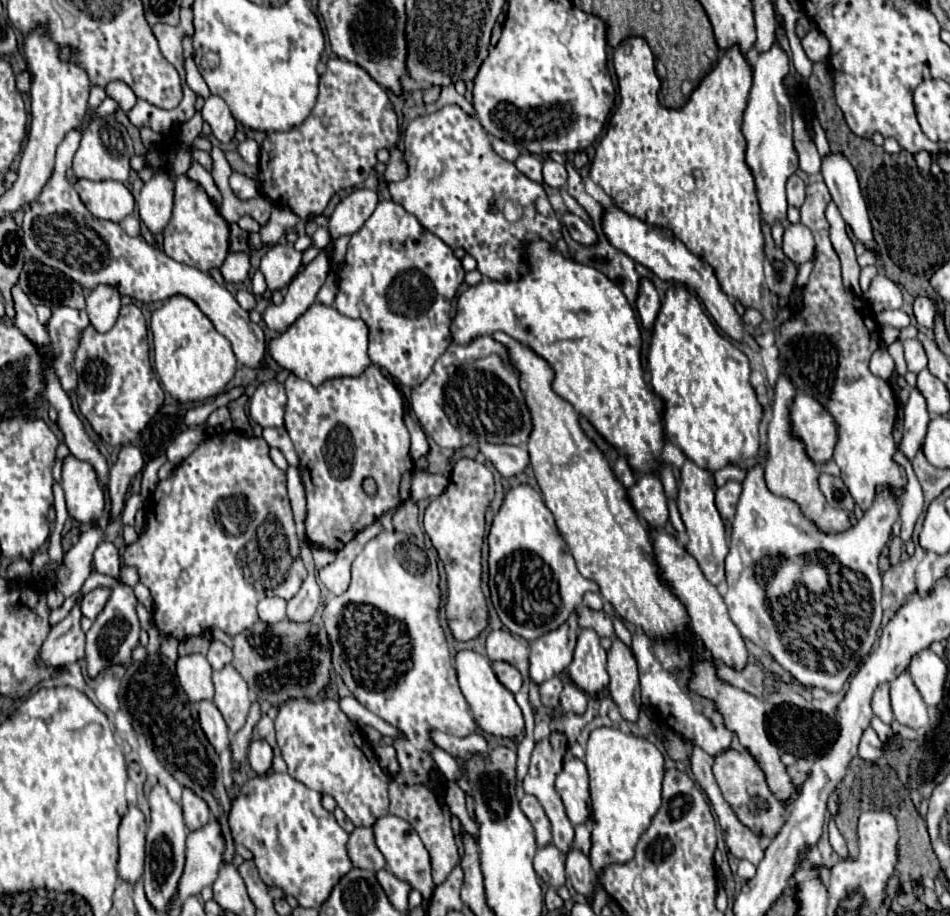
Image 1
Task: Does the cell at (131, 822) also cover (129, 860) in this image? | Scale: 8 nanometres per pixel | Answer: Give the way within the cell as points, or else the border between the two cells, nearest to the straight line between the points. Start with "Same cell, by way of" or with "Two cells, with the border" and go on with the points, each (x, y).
Same cell, by way of (133, 841)

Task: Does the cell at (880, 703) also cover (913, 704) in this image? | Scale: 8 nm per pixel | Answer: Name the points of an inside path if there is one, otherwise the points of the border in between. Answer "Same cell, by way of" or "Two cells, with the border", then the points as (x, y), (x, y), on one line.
Two cells, with the border (888, 682), (889, 695), (891, 698), (891, 707), (895, 719)

